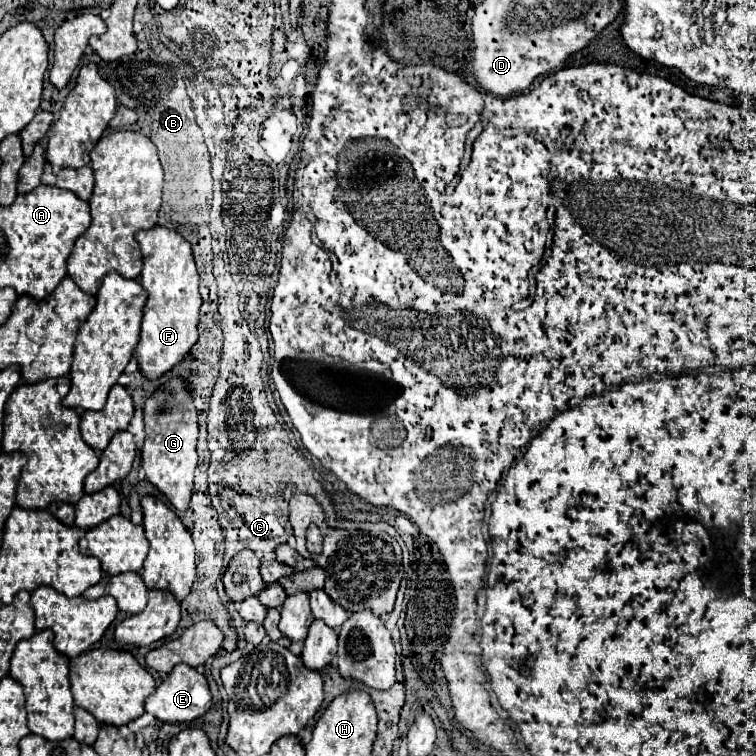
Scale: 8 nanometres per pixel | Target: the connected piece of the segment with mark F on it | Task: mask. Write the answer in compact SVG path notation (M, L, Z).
M153 227L139 231L135 237L143 253L143 271L139 275L139 283L147 293L147 301L143 307L139 343L133 351L133 357L139 363L139 371L153 381L181 363L197 343L197 321L201 307L199 275L191 245L179 233L165 227Z

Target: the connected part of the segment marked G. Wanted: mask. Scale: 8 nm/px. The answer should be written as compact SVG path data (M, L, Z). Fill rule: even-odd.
M171 379L163 389L147 399L145 415L145 443L141 449L143 471L177 511L187 511L193 493L193 471L197 467L197 409L183 379Z

